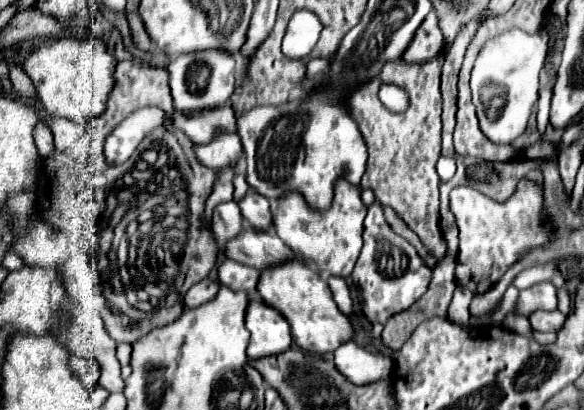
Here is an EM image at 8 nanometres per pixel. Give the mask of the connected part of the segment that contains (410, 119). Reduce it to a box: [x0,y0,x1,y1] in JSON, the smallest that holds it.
[346,57,446,257]

